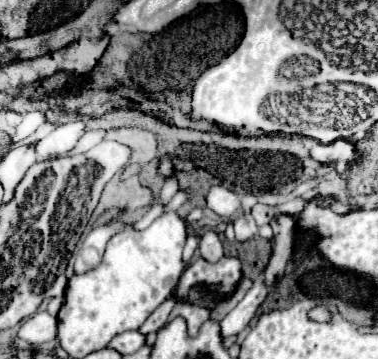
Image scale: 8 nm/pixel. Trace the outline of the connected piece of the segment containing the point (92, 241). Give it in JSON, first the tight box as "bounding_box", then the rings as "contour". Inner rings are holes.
{"bounding_box":[75,218,131,274],"contour":[[[113,218],[107,224],[93,228],[77,252],[75,274],[85,274],[85,272],[93,270],[101,262],[109,238],[113,238],[113,234],[119,234],[127,228],[131,228],[131,226],[127,226],[121,218]]]}

